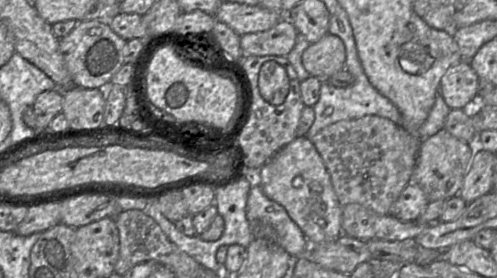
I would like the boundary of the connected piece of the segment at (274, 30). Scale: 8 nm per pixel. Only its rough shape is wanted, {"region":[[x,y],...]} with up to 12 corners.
{"region":[[282,17],[240,37],[243,57],[285,56],[298,31]]}

